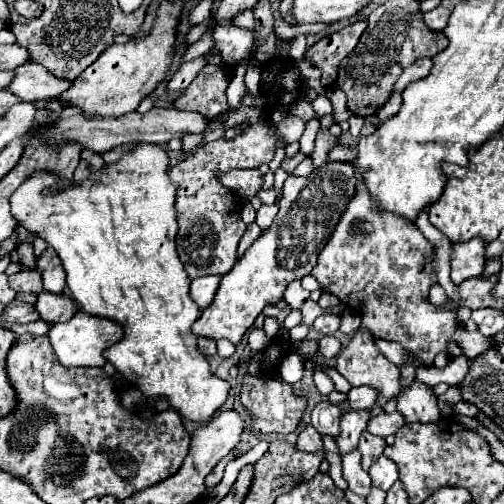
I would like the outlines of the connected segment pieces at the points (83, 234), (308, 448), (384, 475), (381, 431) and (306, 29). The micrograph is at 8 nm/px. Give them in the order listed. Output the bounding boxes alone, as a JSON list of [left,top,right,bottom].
[[10,143,230,423],[296,423,322,453],[368,455,398,491],[368,411,404,437],[274,19,327,39]]

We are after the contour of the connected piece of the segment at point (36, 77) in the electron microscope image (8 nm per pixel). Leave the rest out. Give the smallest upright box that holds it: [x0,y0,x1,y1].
[8,61,70,101]

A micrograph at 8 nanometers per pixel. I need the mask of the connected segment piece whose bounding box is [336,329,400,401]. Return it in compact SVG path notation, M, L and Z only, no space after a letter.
M358 329L352 341L338 355L338 371L348 379L352 387L368 385L380 391L382 401L398 393L400 371L392 365L372 343L372 335L366 329Z

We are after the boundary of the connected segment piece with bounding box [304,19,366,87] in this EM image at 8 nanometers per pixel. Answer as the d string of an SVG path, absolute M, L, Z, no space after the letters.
M360 19L332 35L322 37L312 47L306 49L304 59L322 71L322 87L330 87L336 81L338 63L356 47L360 35L366 29L366 19Z

